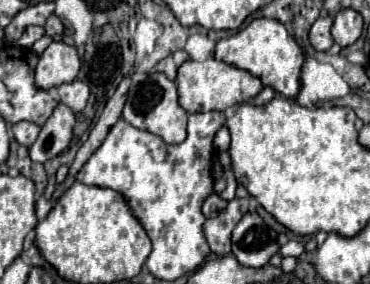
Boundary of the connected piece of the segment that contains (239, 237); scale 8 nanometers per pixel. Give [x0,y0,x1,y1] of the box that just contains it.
[232,212,278,268]

